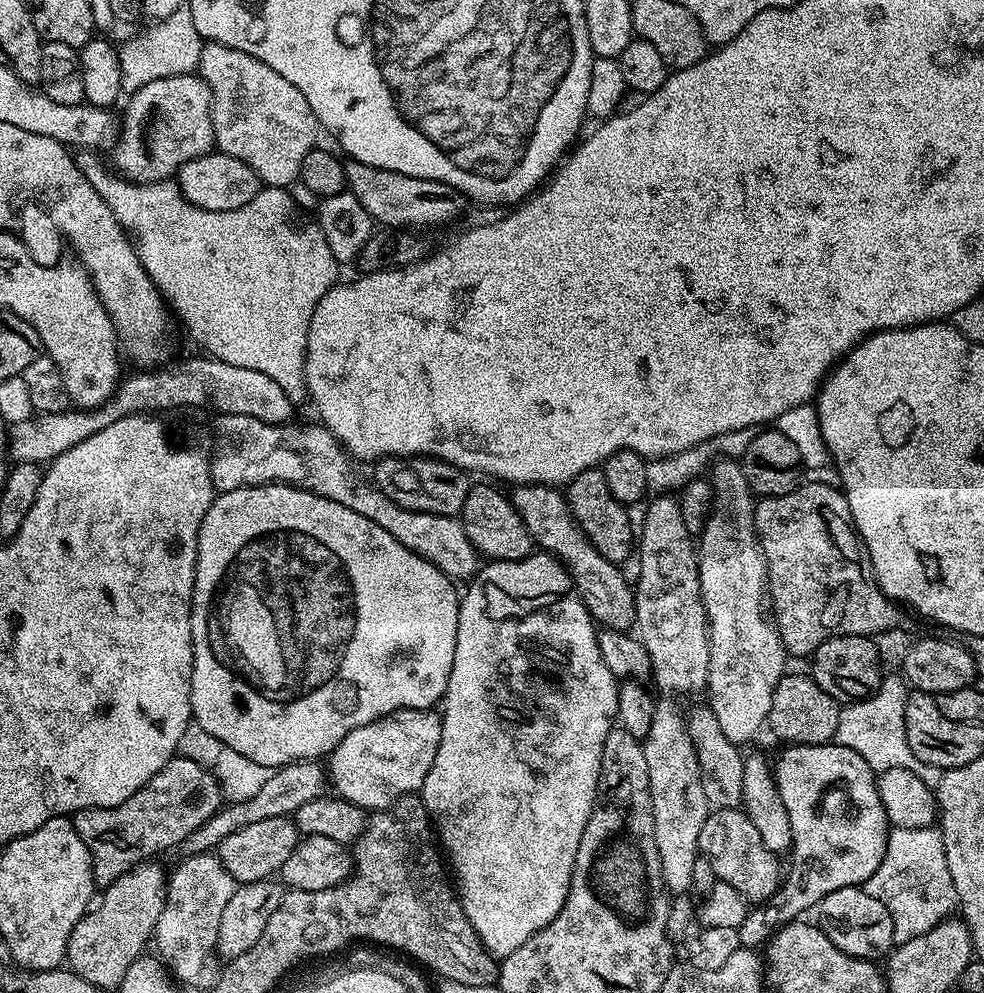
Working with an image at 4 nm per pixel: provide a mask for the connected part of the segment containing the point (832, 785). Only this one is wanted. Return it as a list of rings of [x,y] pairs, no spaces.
[[[829,742],[827,744],[790,744],[783,749],[777,760],[774,760],[776,789],[782,794],[782,803],[786,806],[786,814],[790,814],[792,827],[792,873],[783,877],[776,893],[762,906],[753,907],[739,926],[742,948],[759,949],[771,939],[773,932],[783,924],[791,924],[793,920],[803,917],[807,908],[815,909],[826,894],[834,894],[839,888],[863,886],[878,870],[882,858],[886,854],[886,842],[890,825],[880,791],[876,785],[877,773],[854,750],[846,746]]]

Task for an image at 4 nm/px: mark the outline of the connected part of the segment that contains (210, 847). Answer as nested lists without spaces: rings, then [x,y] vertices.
[[[300,761],[275,769],[269,781],[257,794],[246,798],[246,802],[225,803],[210,819],[202,822],[198,830],[186,834],[178,849],[179,855],[187,858],[211,853],[219,849],[222,838],[234,834],[234,830],[242,830],[242,826],[250,826],[253,822],[266,822],[266,818],[291,817],[306,802],[314,802],[314,798],[325,795],[327,780],[325,767],[317,761]]]

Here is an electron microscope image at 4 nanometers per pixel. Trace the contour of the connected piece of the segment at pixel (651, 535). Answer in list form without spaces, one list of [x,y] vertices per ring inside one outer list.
[[[658,494],[650,504],[645,505],[644,518],[642,520],[642,529],[638,534],[638,547],[636,557],[640,562],[640,578],[634,586],[635,594],[635,616],[636,622],[634,625],[637,639],[642,641],[646,646],[647,653],[650,654],[652,666],[652,679],[657,688],[666,696],[686,696],[692,692],[700,693],[707,687],[708,672],[709,672],[709,642],[707,629],[707,616],[704,612],[704,605],[700,600],[700,572],[699,559],[696,551],[696,546],[692,537],[692,533],[686,530],[686,524],[682,519],[682,514],[679,506],[679,501],[670,494]]]

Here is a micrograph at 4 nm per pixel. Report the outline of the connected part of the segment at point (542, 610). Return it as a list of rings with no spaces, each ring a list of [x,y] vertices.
[[[536,550],[531,556],[521,560],[494,560],[485,565],[485,568],[483,565],[476,575],[471,577],[467,585],[469,588],[465,592],[463,589],[460,596],[454,666],[450,670],[442,701],[442,738],[438,742],[438,754],[434,754],[434,766],[430,766],[430,774],[426,774],[418,795],[424,802],[424,809],[428,811],[442,848],[444,843],[443,851],[454,877],[454,888],[470,926],[474,926],[478,938],[484,943],[484,949],[491,956],[503,958],[518,950],[518,946],[522,946],[526,938],[545,928],[566,902],[578,854],[578,842],[582,842],[586,822],[596,804],[602,746],[606,746],[606,734],[612,731],[617,719],[618,677],[610,674],[610,669],[602,662],[597,625],[580,601],[580,595],[573,589],[568,571],[555,556],[543,550]]]

